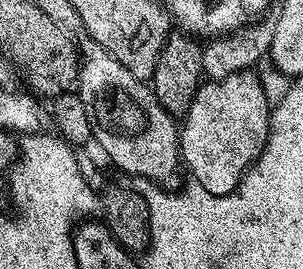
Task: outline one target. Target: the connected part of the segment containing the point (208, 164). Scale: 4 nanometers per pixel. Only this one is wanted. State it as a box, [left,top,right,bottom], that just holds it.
[180,70,272,196]

